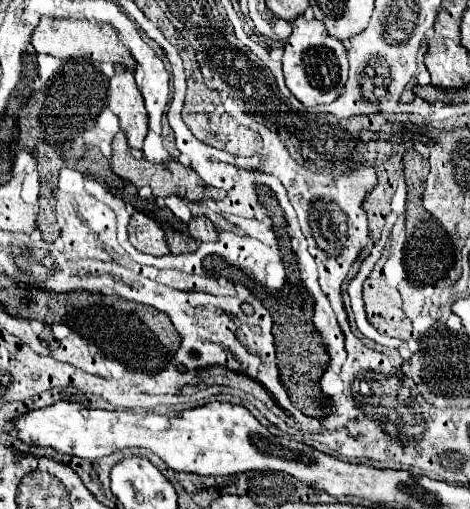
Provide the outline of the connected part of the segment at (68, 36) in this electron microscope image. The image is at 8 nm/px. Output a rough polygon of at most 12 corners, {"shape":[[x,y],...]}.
{"shape":[[43,17],[37,53],[59,59],[135,61],[109,23]]}

